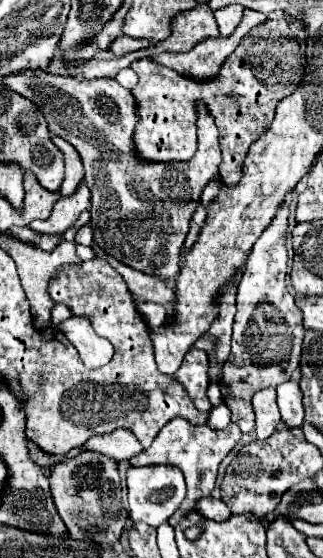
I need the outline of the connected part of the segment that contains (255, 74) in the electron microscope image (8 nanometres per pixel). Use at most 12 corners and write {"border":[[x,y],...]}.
{"border":[[254,26],[212,80],[138,60],[136,156],[192,158],[196,104],[236,186],[276,104],[302,82],[306,42]]}

